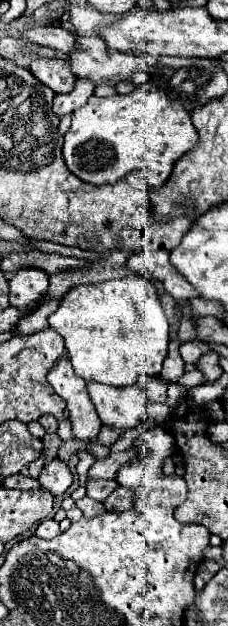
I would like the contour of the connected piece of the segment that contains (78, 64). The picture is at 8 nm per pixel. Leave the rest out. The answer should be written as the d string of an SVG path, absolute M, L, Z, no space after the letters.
M89 36L79 40L81 52L71 54L73 74L81 78L89 78L95 84L113 80L125 80L133 72L139 72L137 56L127 52L113 52L109 54L107 44L99 36Z

